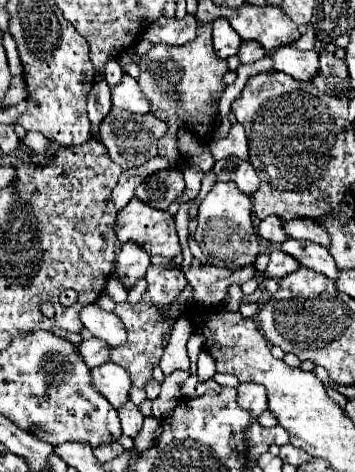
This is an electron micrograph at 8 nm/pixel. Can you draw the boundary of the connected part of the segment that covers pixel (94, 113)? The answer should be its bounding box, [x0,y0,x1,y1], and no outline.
[87,76,111,138]

